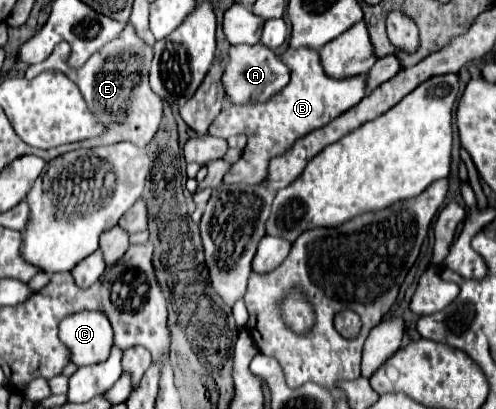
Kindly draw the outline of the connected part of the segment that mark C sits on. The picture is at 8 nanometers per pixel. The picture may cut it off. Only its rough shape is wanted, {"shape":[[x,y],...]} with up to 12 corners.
{"shape":[[83,309],[59,323],[77,367],[105,361],[113,345],[101,311]]}

